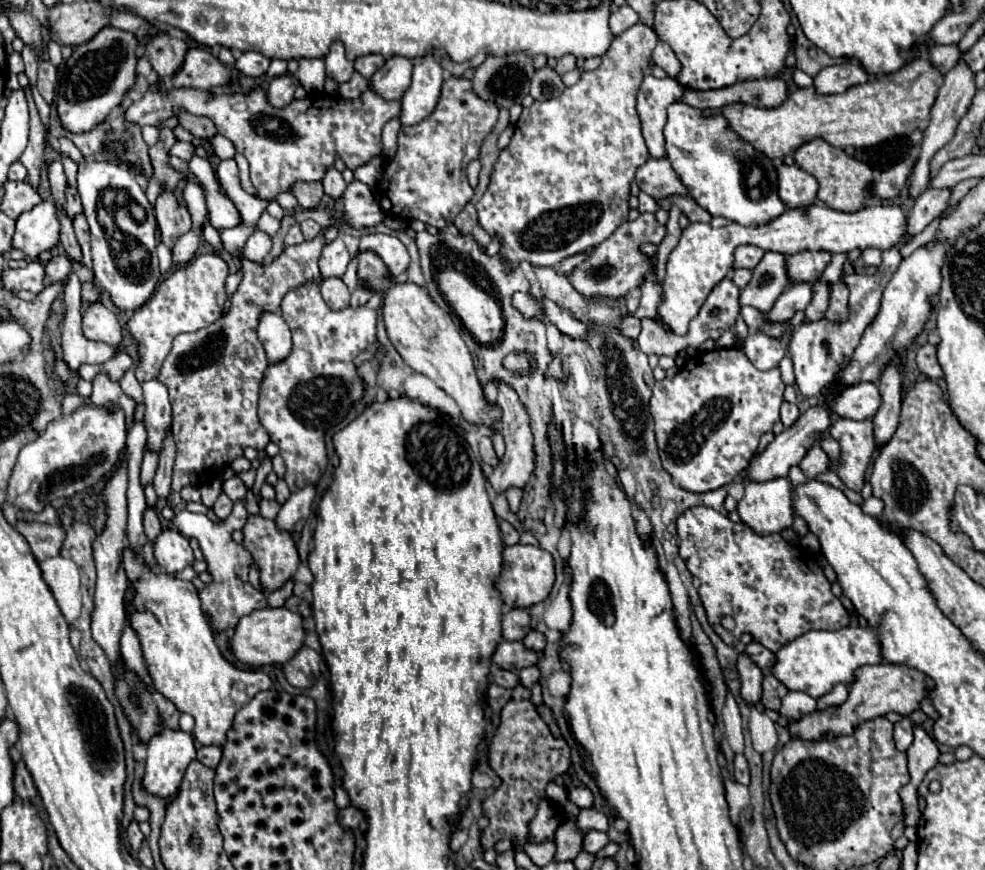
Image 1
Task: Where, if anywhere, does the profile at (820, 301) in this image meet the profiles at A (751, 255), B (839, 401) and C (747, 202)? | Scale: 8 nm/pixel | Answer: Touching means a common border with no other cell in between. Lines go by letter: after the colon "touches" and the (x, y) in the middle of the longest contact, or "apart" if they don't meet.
A: apart
B: apart
C: apart

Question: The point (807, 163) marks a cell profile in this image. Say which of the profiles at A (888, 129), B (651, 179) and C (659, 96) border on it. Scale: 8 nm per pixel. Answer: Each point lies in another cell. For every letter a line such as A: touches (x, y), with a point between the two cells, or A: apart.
A: touches (821, 139)
B: apart
C: apart

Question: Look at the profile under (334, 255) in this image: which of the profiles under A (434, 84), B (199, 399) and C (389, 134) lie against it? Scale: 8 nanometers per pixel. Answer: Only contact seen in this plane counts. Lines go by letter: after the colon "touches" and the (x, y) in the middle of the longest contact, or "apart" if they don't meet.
A: apart
B: touches (318, 263)
C: apart

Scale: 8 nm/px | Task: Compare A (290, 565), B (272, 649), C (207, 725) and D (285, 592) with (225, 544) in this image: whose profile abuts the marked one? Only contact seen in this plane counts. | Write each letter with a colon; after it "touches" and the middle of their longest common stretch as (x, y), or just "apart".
A: touches (249, 551)
B: touches (247, 613)
C: touches (200, 605)
D: touches (265, 597)

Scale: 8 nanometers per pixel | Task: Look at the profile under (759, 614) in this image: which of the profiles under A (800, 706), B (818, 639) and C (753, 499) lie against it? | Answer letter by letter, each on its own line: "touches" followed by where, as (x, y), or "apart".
A: apart
B: touches (812, 629)
C: touches (757, 533)

